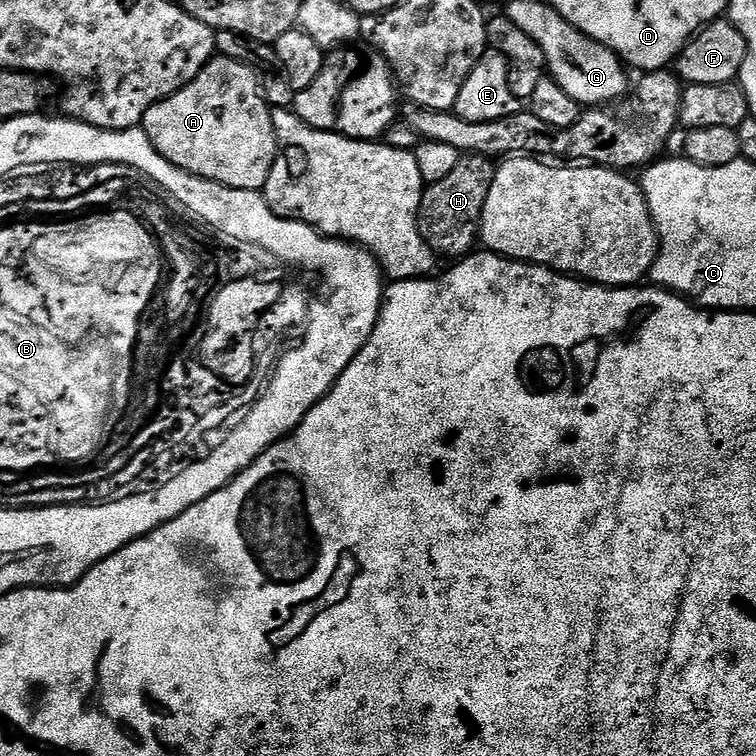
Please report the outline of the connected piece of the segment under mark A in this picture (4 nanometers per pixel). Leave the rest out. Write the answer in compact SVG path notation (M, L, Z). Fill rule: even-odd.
M217 55L185 88L150 106L143 118L142 130L150 138L154 150L158 150L166 162L186 170L191 176L238 190L260 192L266 178L270 178L278 151L272 114L273 109L265 97L261 77L242 62Z

